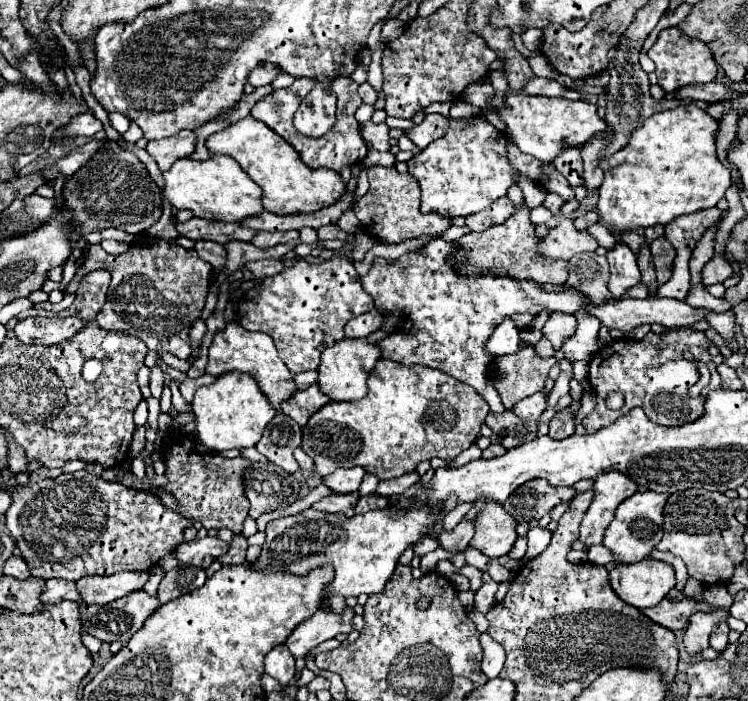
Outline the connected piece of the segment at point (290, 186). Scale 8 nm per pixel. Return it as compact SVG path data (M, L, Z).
M254 118L238 120L236 124L228 126L222 132L212 134L206 140L206 148L212 154L226 154L232 156L240 168L264 190L262 204L266 212L290 216L290 214L304 214L316 212L330 204L334 204L344 192L346 184L342 176L330 168L310 168L300 160L300 154L278 134L274 134L264 122Z

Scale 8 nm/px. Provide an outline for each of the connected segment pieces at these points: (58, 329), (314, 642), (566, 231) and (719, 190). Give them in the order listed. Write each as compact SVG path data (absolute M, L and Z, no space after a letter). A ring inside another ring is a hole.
M32 316L16 324L16 336L24 344L58 344L72 338L84 326L78 318L42 318Z
M346 606L342 614L334 614L332 610L320 608L310 620L302 622L286 640L286 646L294 654L294 658L306 656L312 652L318 644L324 640L336 638L338 634L350 634L352 632L352 616L350 608Z
M570 218L562 220L556 228L548 232L546 238L538 242L538 250L554 260L556 258L570 260L578 252L594 252L596 248L598 242L586 230L576 230Z
M682 104L672 110L650 116L642 128L634 130L628 146L602 160L604 182L600 186L600 224L616 228L618 232L630 228L648 228L656 224L670 224L682 214L692 214L704 208L716 206L724 192L730 188L730 170L716 156L716 130L718 120L696 104Z

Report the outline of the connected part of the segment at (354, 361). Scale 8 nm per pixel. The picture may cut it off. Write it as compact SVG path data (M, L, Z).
M342 338L334 346L322 352L322 364L318 368L318 384L332 400L360 400L366 394L366 380L380 360L378 344L370 344L366 338Z

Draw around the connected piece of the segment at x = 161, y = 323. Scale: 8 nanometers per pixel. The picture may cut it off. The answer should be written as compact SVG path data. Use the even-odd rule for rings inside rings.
M164 240L160 244L132 244L122 256L110 256L102 250L102 246L90 246L84 266L80 266L80 270L68 284L66 292L78 290L80 280L92 270L108 270L112 274L108 300L106 300L102 312L96 316L96 322L100 324L100 328L128 332L128 334L140 338L148 346L148 350L166 350L180 360L190 358L192 348L190 348L188 334L190 334L192 324L198 320L198 316L204 310L204 300L208 294L208 286L210 286L208 282L210 282L210 274L212 274L212 266L208 262L204 262L196 254L196 250L186 250L176 242Z

